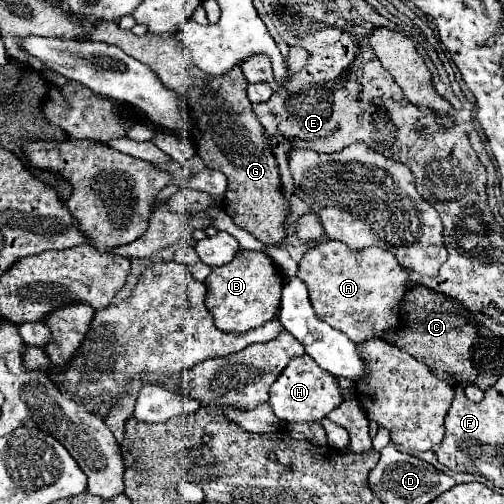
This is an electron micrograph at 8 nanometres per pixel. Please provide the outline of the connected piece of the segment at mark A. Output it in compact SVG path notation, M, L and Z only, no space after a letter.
M325 241L303 255L297 277L307 285L317 317L353 341L379 337L401 325L401 301L409 277L391 251L379 247L353 251L339 241Z

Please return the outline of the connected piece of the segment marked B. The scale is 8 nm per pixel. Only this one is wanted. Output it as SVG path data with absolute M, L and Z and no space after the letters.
M241 249L231 263L211 269L209 277L205 279L205 303L219 329L223 329L225 333L245 333L277 317L281 301L281 283L283 277L265 253Z

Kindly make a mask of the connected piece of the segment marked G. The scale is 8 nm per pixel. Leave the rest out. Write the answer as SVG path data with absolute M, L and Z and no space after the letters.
M101 21L87 35L93 41L119 45L127 55L151 67L167 89L175 89L175 93L183 93L187 97L191 103L191 115L197 119L201 131L201 137L197 139L197 153L209 169L221 171L229 183L225 193L225 213L239 227L255 235L263 245L283 245L283 239L287 237L285 221L291 213L291 203L283 193L267 133L251 109L247 81L241 67L231 69L231 73L225 73L223 77L207 77L207 73L199 73L199 69L191 65L187 49L183 49L183 43L175 41L171 35L145 33L137 37L131 31L117 27L113 21Z

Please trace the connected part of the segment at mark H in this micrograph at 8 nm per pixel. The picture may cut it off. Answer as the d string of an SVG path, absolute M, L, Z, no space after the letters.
M305 353L301 357L293 357L277 381L271 385L269 405L283 421L319 421L327 417L335 407L339 407L341 401L343 395L335 375L321 369L315 361L311 361L311 355Z

